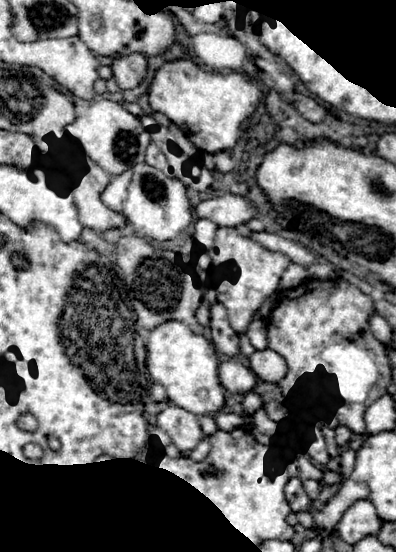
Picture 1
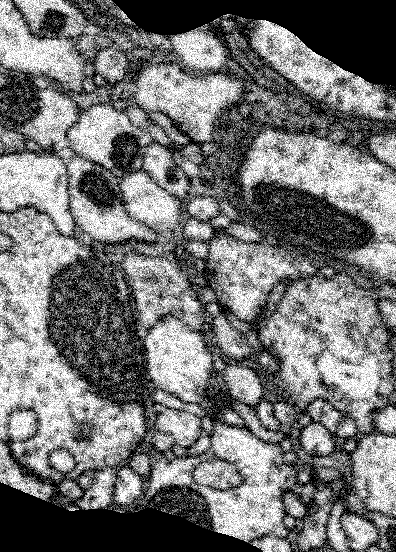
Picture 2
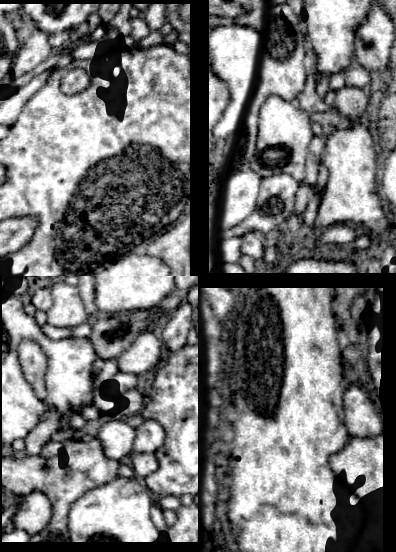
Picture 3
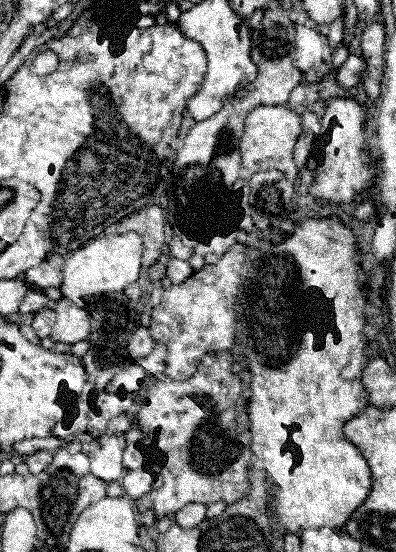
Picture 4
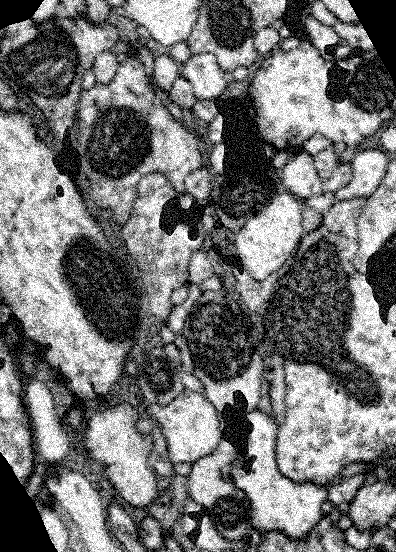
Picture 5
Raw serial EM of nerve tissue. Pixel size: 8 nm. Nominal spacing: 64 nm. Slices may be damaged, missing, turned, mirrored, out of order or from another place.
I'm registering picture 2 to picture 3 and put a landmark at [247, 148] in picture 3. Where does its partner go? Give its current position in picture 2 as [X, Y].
[106, 176]

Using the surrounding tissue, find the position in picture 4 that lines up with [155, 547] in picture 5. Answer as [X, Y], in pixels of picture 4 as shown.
[356, 50]

